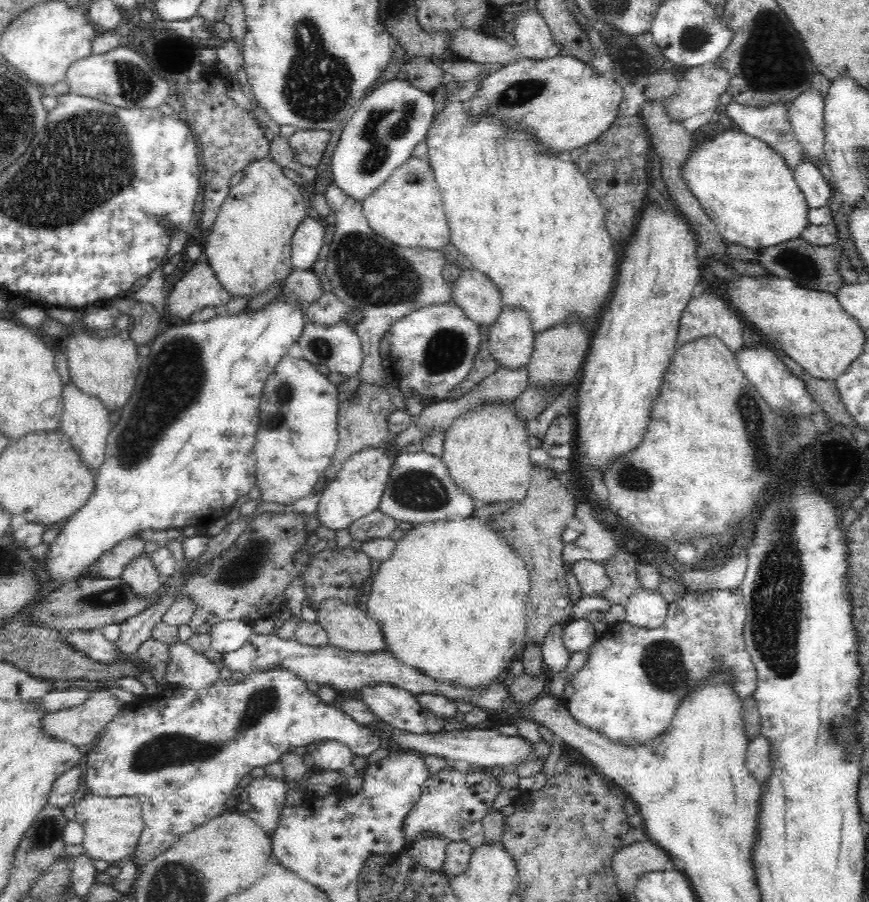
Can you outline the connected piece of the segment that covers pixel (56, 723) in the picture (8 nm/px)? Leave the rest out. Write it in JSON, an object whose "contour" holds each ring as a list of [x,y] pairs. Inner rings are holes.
{"contour":[[[92,692],[89,699],[80,706],[48,712],[40,718],[40,729],[44,730],[48,737],[72,743],[77,747],[86,746],[101,734],[102,729],[123,709],[123,704],[124,702],[110,692]]]}

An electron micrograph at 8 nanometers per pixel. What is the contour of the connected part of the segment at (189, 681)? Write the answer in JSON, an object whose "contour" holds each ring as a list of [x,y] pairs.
{"contour":[[[187,642],[168,644],[169,665],[166,684],[171,687],[200,690],[211,687],[219,679],[220,667],[203,654],[196,653]]]}

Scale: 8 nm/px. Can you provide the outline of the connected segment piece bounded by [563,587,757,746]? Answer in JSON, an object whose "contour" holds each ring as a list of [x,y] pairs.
{"contour":[[[735,587],[732,589],[707,590],[703,592],[686,591],[680,599],[669,603],[665,621],[654,629],[634,626],[628,621],[609,626],[607,631],[600,637],[600,642],[596,644],[596,648],[590,648],[590,660],[586,662],[586,666],[584,666],[583,670],[580,670],[572,681],[565,684],[563,697],[568,712],[570,712],[574,721],[579,722],[580,725],[584,725],[584,727],[588,727],[588,729],[592,731],[596,731],[596,733],[606,735],[610,741],[620,743],[620,745],[638,746],[648,741],[653,741],[668,728],[669,724],[672,722],[673,714],[675,713],[674,710],[676,710],[681,700],[684,699],[684,690],[688,690],[688,686],[690,686],[690,692],[692,692],[696,686],[702,686],[704,682],[708,682],[708,678],[721,676],[726,679],[728,685],[732,686],[740,702],[750,697],[753,698],[757,687],[757,671],[756,664],[753,664],[752,657],[749,656],[745,645],[743,635],[745,616],[746,608],[742,589],[741,587]]]}

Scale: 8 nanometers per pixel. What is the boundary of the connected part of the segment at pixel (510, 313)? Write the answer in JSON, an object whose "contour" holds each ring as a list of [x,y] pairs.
{"contour":[[[502,306],[499,317],[489,330],[488,350],[498,366],[512,370],[526,367],[533,353],[533,342],[536,335],[532,332],[528,313],[522,307]]]}

